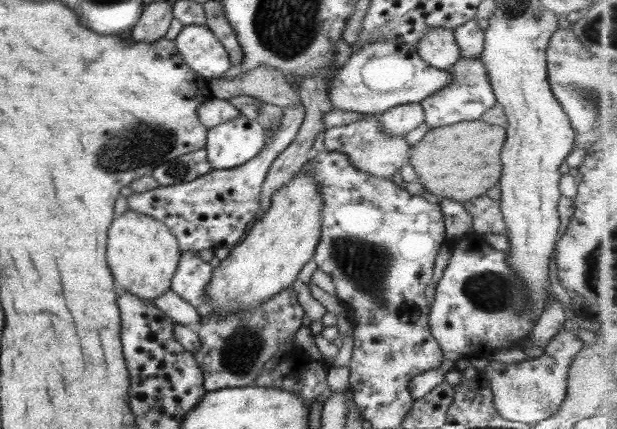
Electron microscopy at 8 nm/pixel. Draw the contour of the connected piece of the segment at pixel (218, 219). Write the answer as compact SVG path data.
M301 103L282 109L280 125L266 137L262 148L251 159L232 170L211 170L194 180L168 186L158 186L155 190L141 193L132 192L126 196L127 209L140 211L164 223L176 237L180 252L197 253L206 248L228 248L236 246L244 238L244 230L252 218L259 214L261 186L270 168L270 163L294 138L303 117Z

